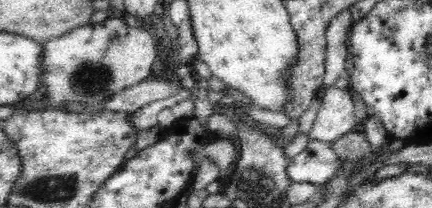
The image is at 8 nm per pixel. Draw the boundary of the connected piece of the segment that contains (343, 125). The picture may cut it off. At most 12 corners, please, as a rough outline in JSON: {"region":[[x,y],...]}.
{"region":[[328,87],[308,134],[331,145],[359,129],[348,89]]}

